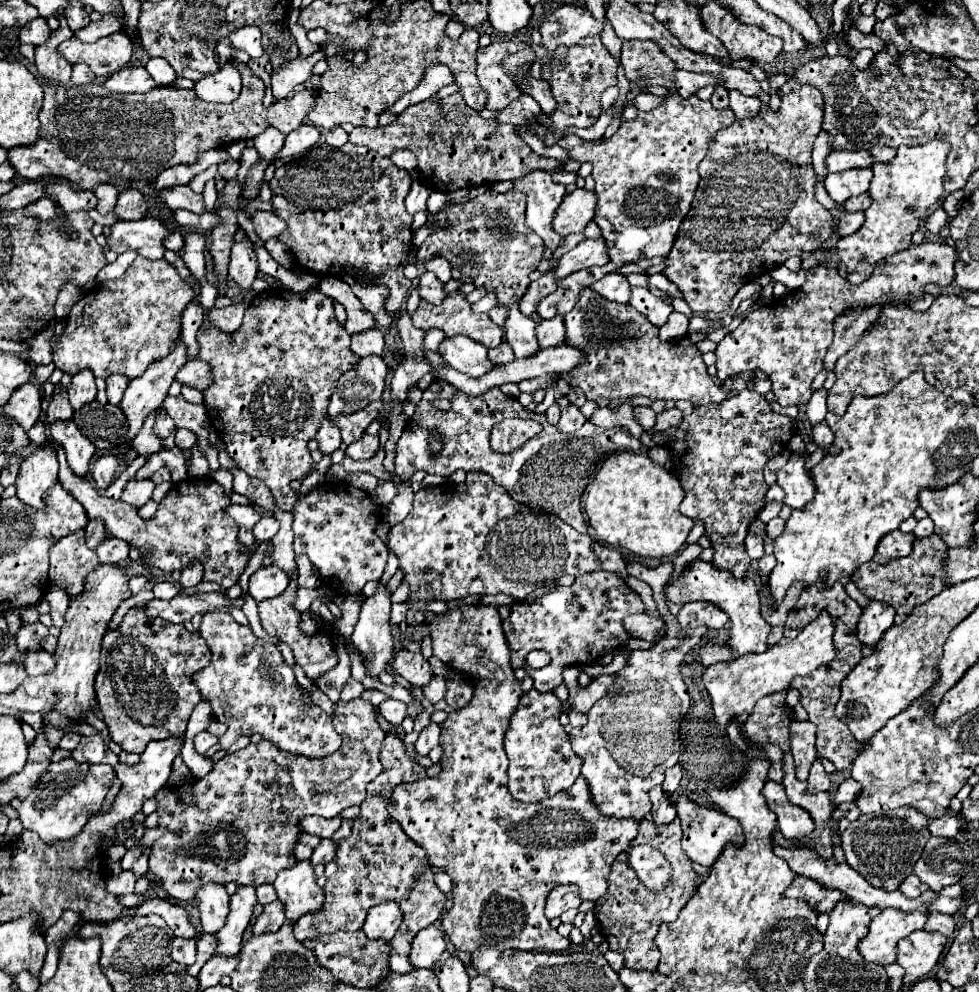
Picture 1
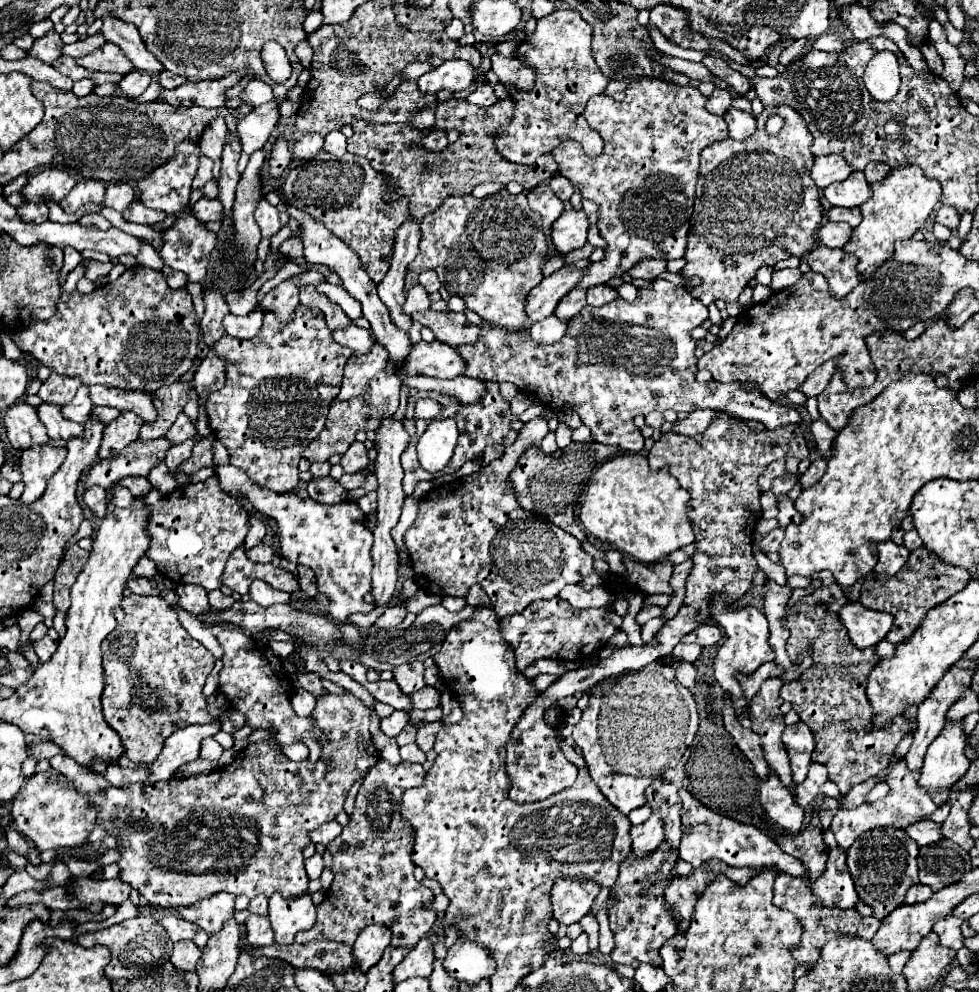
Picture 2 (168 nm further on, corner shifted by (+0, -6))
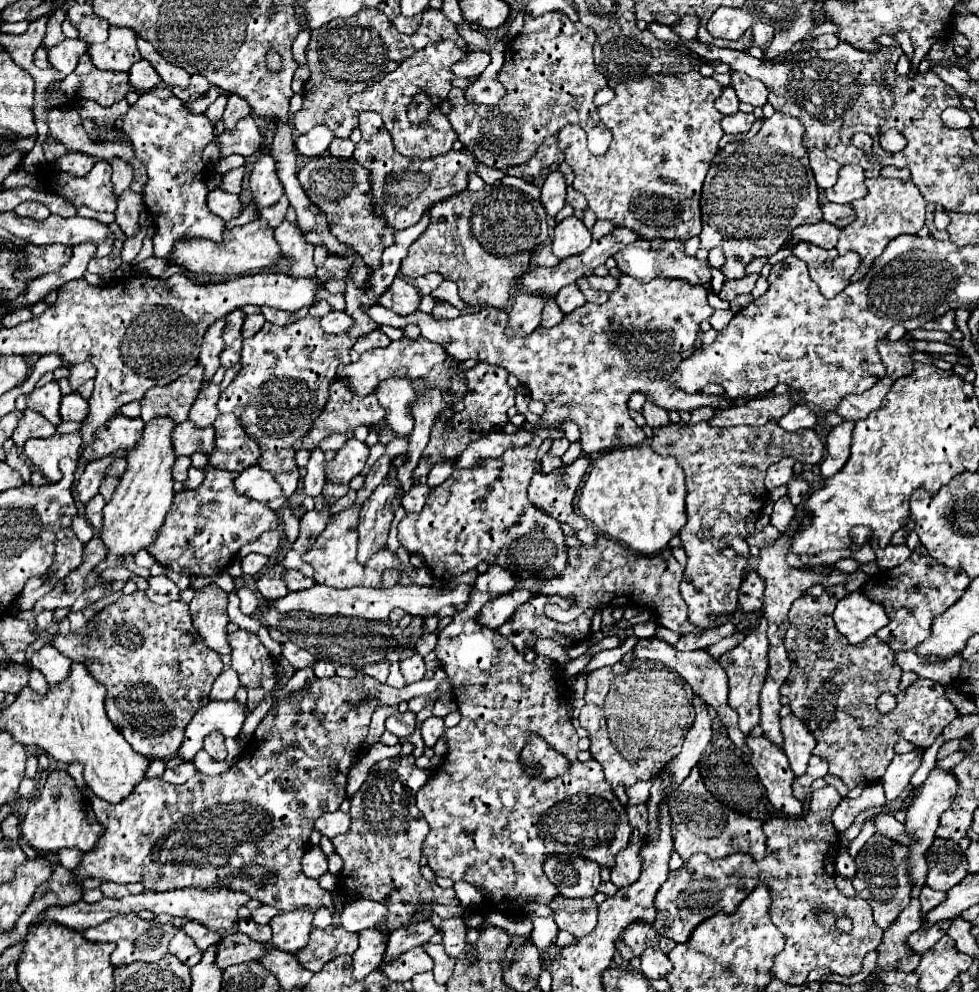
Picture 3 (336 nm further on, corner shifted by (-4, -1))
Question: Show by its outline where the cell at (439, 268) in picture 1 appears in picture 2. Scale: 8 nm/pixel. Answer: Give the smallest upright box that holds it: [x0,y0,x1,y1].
[418,270,440,294]

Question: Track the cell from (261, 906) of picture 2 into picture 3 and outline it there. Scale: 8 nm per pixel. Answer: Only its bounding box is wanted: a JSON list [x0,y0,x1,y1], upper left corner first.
[252,905,278,923]

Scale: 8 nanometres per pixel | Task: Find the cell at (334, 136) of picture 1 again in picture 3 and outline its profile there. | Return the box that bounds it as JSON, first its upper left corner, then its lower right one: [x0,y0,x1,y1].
[328,137,354,157]

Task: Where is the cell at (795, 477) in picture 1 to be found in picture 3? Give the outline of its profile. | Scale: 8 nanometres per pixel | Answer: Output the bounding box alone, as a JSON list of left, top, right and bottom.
[770,495,796,533]

